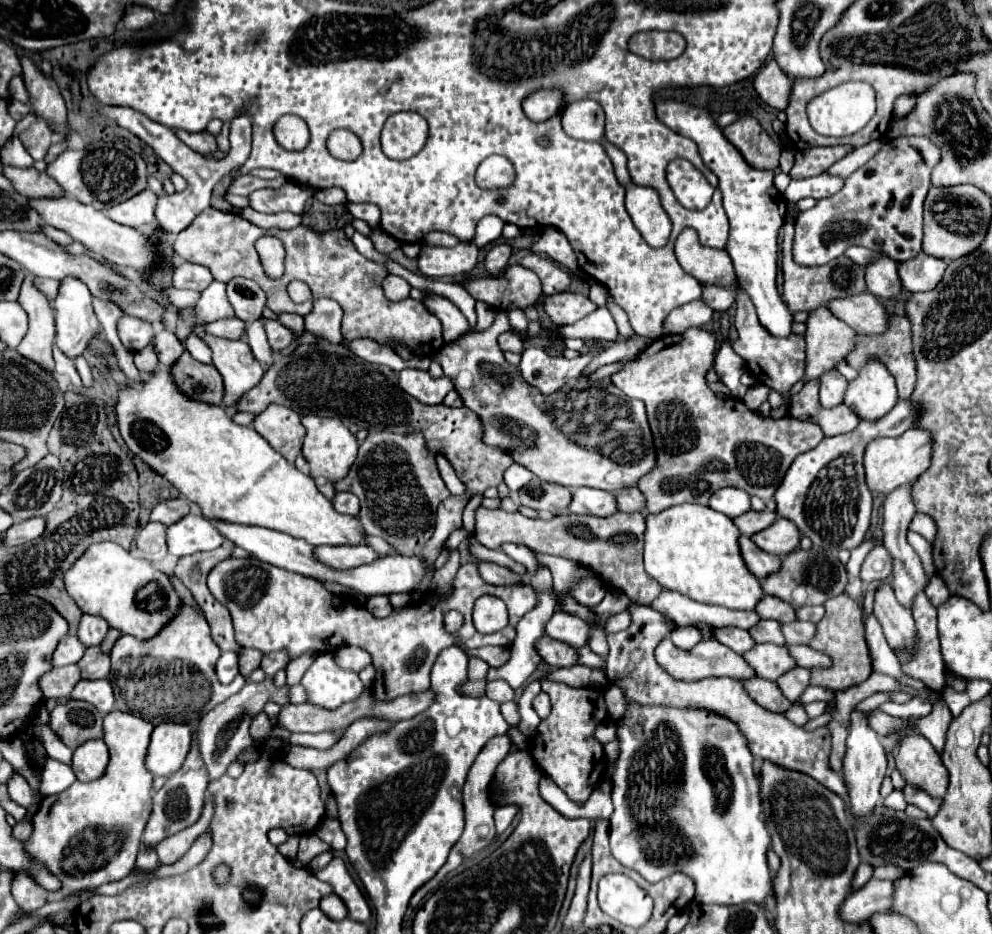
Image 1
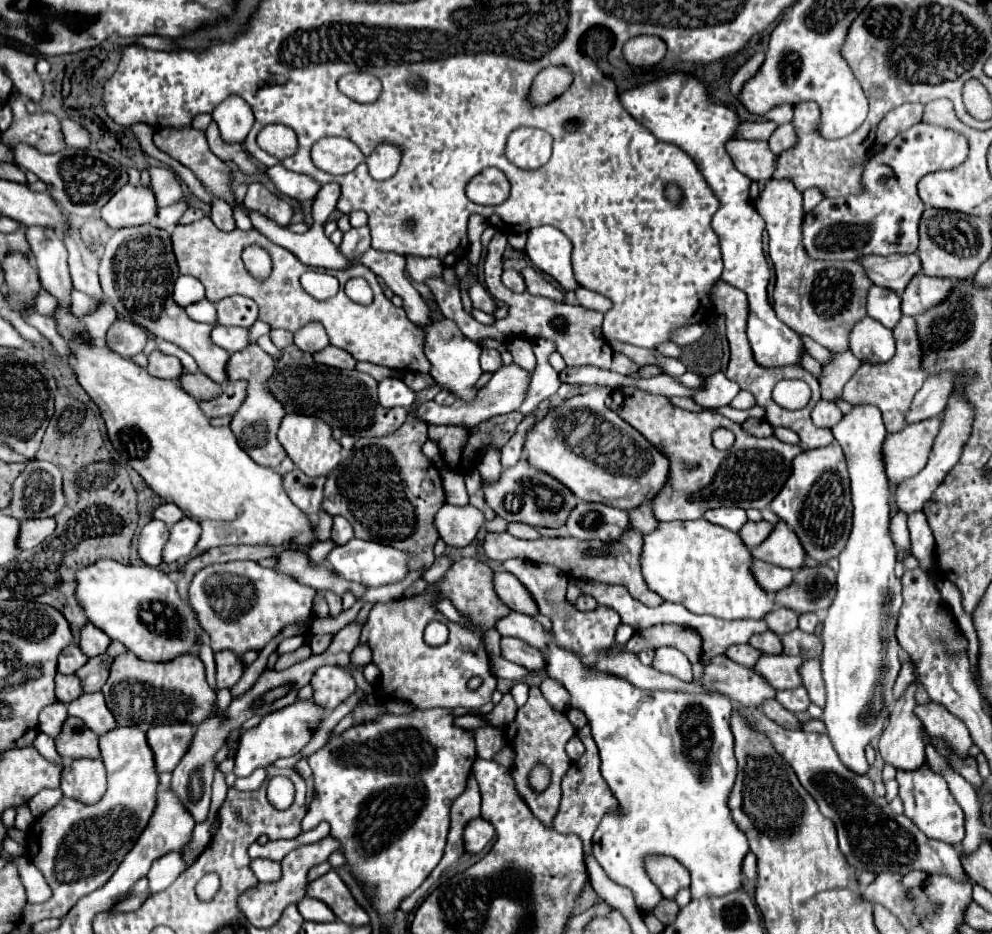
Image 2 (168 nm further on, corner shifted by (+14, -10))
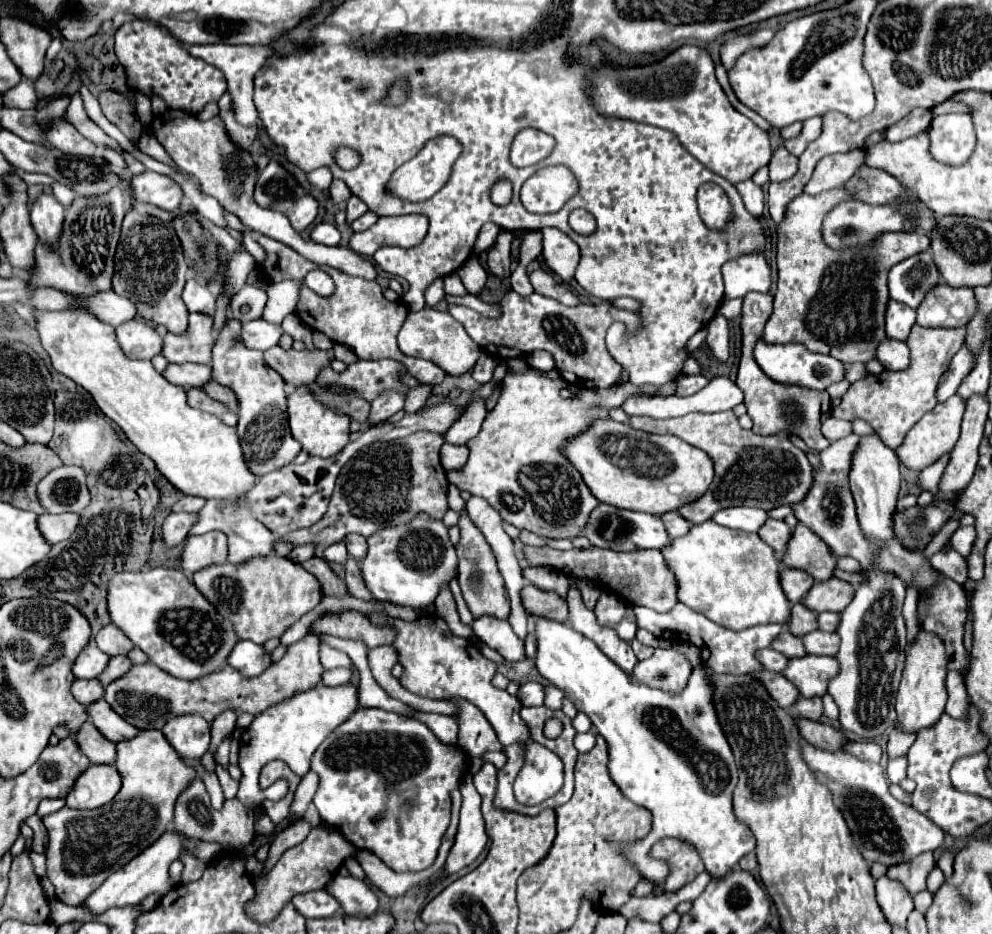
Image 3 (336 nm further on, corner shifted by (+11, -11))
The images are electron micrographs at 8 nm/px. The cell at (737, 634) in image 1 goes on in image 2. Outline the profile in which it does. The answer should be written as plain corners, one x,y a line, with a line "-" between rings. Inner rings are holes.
733,645
733,647
729,647
729,651
725,651
725,655
729,659
733,659
735,663
741,663
745,667
753,667
757,663
757,659
761,657
761,651
753,649
751,645

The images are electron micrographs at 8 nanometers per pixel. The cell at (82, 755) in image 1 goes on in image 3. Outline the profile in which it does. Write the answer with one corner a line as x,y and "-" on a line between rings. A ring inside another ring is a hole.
90,766
80,774
72,792
66,796
68,808
100,808
110,802
122,786
116,766

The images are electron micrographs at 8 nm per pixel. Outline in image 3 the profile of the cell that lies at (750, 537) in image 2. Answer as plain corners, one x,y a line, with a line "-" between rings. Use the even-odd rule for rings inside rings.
768,520
762,528
760,528
760,538
764,538
766,544
770,544
774,548
774,552
782,558
782,554
786,552
786,544
792,536
792,528
784,522
784,520

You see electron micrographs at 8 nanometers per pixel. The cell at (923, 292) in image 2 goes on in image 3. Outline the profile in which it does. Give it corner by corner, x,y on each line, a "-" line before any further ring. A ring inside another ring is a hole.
940,284
928,292
918,306
918,326
924,328
960,328
976,314
976,298
972,288
952,288

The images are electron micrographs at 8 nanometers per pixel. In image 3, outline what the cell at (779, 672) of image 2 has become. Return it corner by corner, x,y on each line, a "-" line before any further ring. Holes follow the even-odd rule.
808,654
802,658
792,658
788,668
784,670
784,676
798,686
804,698
812,698
824,696
828,692
828,680
832,680
836,672
840,672
840,664
836,664
836,658

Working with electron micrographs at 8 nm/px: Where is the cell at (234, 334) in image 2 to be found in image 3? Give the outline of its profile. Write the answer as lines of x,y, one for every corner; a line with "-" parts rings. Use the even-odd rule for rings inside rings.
258,318
258,320
250,320
244,324
240,338
248,348
268,350
278,344
282,334
284,330
280,324
272,324
272,322
266,322
264,318

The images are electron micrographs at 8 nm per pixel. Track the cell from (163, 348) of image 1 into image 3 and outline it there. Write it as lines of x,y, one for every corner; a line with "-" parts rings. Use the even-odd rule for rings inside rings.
170,364
164,370
164,378
172,384
184,388
202,388
212,380
212,366
210,364

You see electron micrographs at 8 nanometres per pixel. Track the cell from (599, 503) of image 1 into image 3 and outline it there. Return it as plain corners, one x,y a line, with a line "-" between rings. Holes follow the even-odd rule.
600,504
592,514
590,522
584,530
584,536
598,548
610,548
616,552
634,552
634,550
662,550
670,544
670,536
660,520
660,516
652,516
646,512
622,510
610,504

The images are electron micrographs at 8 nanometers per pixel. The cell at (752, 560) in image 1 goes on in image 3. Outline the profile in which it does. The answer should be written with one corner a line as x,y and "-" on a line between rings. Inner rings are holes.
782,568
782,576
780,576
782,588
788,596
788,600
792,604
798,604
804,600
804,596
810,592
814,578
804,572
804,570
796,570
796,568

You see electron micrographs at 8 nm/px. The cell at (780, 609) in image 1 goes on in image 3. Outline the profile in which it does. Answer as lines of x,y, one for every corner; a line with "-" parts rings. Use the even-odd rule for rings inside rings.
794,604
792,608
792,618
790,618
790,624
788,624
790,632
794,636
806,636
808,632
814,632
818,630
818,614
810,608
806,608
804,604

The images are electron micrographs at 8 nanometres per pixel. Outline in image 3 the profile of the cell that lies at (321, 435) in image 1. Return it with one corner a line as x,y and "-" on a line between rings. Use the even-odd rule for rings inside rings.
298,386
288,396
288,424
292,430
292,436
302,442
302,448
310,452
310,456
334,456
338,454
346,444
350,436
350,420
344,414
334,412
332,408
318,404
318,400
312,396
310,386

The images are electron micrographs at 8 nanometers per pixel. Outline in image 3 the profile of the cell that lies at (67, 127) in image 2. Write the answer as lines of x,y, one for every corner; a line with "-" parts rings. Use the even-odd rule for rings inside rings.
74,94
74,96
72,96
72,102
70,102
70,106
68,106
68,116
66,116
66,118
68,118
70,124
74,124
74,128
76,128
82,136
86,136
88,140
92,140
94,144
98,144
98,146
110,146
110,148
114,148
116,152
122,152
122,148
118,146
118,142
112,140
110,136
106,136
106,134
88,118
80,94

